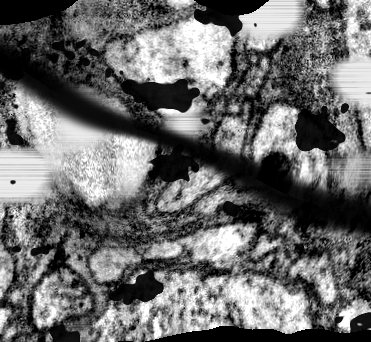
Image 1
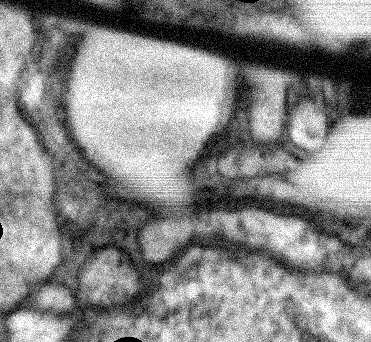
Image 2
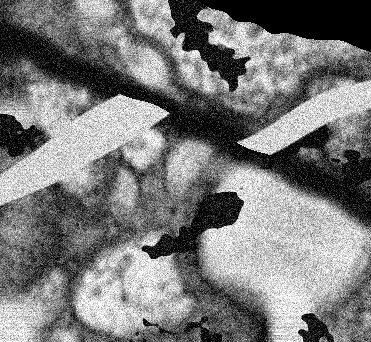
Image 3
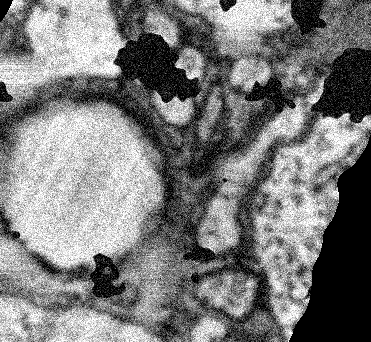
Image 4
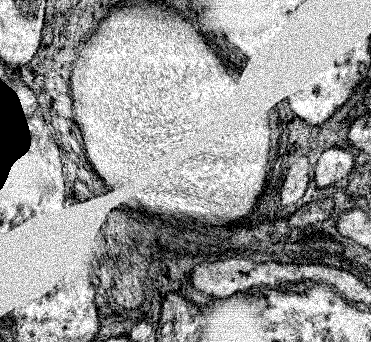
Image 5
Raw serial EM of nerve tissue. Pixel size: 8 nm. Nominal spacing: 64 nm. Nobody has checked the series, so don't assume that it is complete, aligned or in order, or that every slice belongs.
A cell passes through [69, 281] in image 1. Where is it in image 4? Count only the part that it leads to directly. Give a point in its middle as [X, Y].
[235, 290]

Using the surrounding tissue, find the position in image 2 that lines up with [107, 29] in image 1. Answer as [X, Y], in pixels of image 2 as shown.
[190, 0]

